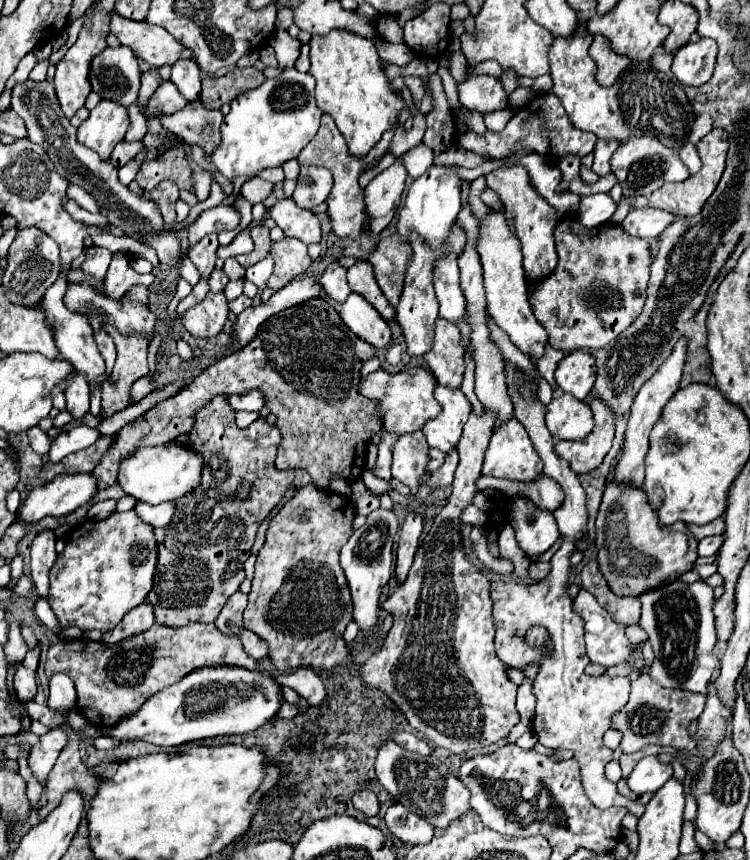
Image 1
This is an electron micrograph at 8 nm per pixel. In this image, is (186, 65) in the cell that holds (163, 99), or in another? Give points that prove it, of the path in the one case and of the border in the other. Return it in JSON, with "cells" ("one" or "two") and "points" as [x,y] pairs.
{"cells":"two","points":[[170,81],[172,81],[172,84],[174,84],[174,86],[178,88],[178,90],[186,97],[186,100],[189,100],[189,102]]}

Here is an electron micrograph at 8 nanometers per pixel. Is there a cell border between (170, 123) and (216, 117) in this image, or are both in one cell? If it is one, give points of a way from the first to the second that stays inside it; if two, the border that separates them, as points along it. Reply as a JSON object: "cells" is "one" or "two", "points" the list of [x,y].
{"cells":"one","points":[[193,119]]}

